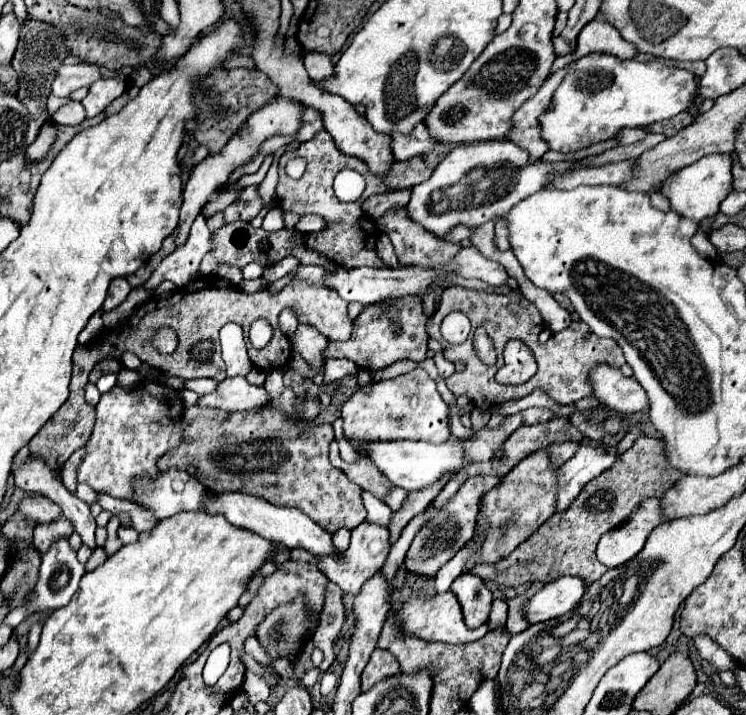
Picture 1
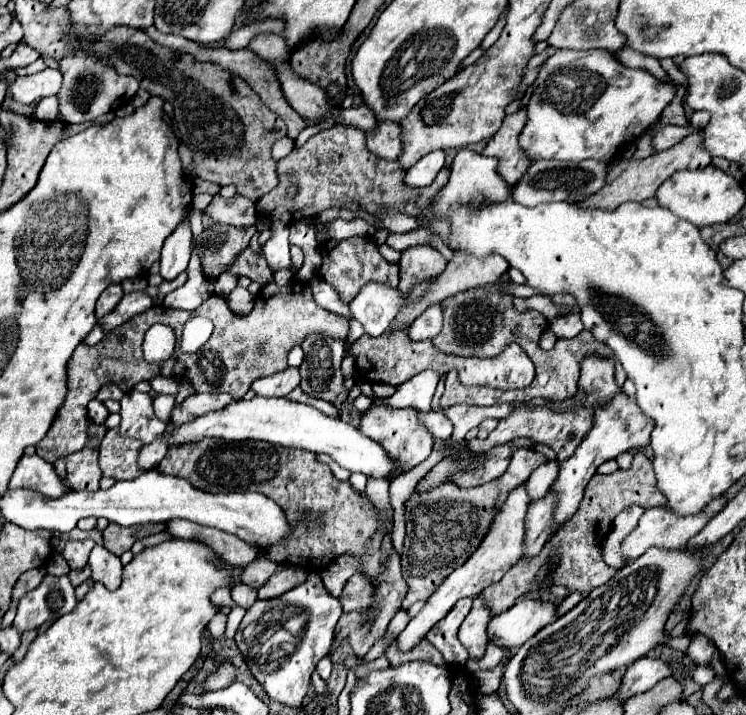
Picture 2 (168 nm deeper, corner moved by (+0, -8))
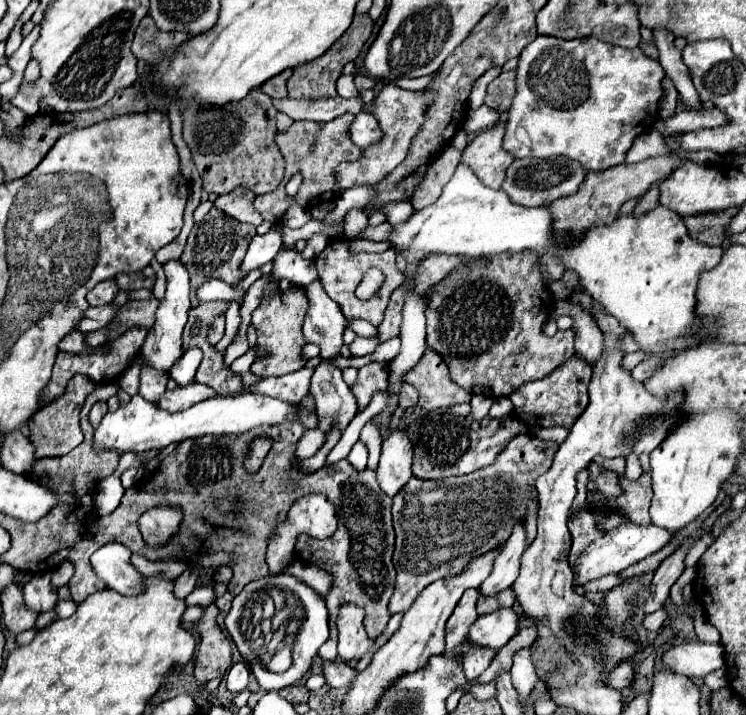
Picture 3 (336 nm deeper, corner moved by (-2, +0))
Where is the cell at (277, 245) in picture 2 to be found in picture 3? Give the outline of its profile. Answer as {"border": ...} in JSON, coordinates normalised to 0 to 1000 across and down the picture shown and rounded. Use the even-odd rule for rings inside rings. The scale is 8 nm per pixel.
{"border":[[[378,344],[365,366],[367,366],[365,386],[383,389],[391,397],[413,400],[426,389],[421,366],[405,361],[405,355],[399,350],[394,350],[394,347],[381,347]]]}

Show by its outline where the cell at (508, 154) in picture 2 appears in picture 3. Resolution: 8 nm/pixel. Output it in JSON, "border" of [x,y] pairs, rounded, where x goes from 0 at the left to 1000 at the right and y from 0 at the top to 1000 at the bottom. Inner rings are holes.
{"border":[[[668,171],[662,179],[643,185],[619,215],[619,227],[627,229],[657,263],[673,260],[678,252],[678,235],[684,235],[684,229],[692,224],[673,207],[676,176],[678,171]]]}

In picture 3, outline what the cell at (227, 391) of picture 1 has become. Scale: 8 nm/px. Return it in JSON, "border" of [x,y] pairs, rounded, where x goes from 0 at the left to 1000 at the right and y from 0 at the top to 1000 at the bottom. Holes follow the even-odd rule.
{"border":[[[257,534],[247,543],[236,543],[236,545],[223,545],[214,559],[209,562],[217,573],[225,573],[225,576],[241,576],[247,571],[255,571],[271,559],[279,559],[290,554],[290,545],[276,540],[276,537],[268,537],[268,534]]]}

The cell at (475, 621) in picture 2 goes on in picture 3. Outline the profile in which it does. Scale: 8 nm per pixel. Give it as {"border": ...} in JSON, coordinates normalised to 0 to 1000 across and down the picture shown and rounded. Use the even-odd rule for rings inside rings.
{"border":[[[633,903],[622,920],[619,920],[619,931],[622,931],[622,943],[627,951],[638,951],[660,926],[662,920],[662,909],[657,906],[643,906],[643,903]]]}

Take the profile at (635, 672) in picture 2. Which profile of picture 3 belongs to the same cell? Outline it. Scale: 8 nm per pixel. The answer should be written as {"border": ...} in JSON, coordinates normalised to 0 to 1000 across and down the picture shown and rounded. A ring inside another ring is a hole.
{"border":[[[922,898],[901,903],[887,917],[890,934],[922,948],[944,948],[946,943],[971,931],[971,906],[968,901],[941,901]]]}

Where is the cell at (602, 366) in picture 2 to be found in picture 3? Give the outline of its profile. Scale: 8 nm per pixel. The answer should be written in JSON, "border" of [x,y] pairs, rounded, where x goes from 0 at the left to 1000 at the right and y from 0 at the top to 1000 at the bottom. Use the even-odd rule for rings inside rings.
{"border":[[[761,420],[745,422],[745,431],[743,431],[740,442],[748,445],[751,439],[761,439],[761,442],[769,445],[772,498],[780,498],[780,503],[786,503],[796,512],[799,503],[804,503],[807,490],[810,490],[810,470],[807,470],[804,459],[796,453],[796,448],[786,436],[780,436],[777,428],[764,425]]]}

